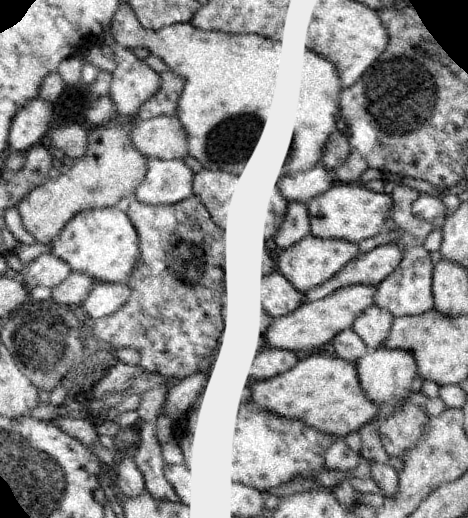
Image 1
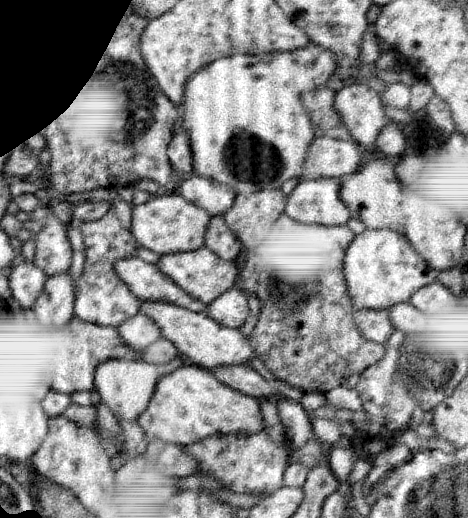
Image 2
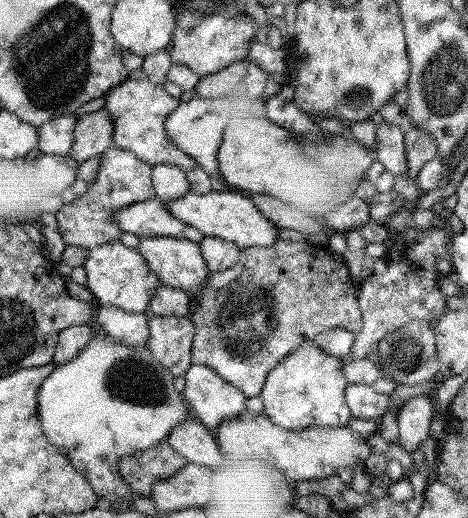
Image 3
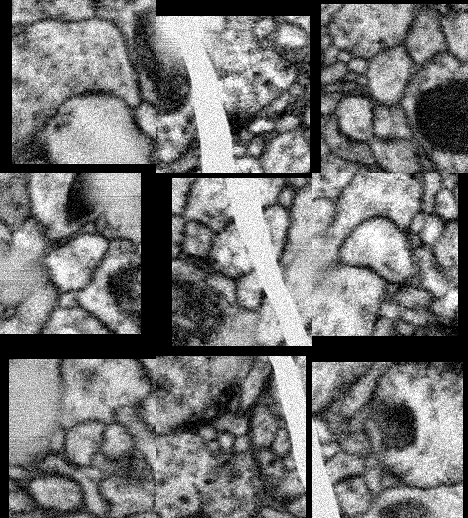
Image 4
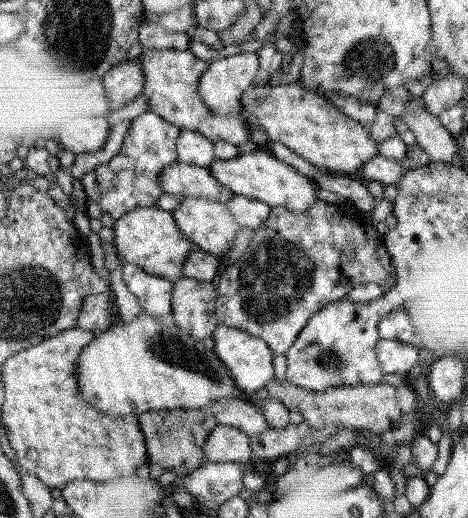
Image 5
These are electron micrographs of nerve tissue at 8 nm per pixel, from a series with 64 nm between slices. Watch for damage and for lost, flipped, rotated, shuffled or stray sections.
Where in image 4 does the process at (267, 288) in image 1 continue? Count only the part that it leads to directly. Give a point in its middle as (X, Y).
(250, 289)

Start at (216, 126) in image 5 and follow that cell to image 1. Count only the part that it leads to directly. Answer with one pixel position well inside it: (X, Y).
(444, 350)

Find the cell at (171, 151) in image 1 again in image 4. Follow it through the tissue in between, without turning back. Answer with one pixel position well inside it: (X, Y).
(27, 246)

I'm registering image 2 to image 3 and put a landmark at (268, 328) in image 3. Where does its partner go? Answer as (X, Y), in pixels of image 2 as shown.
(317, 291)

